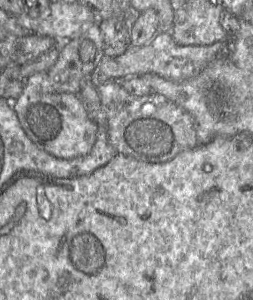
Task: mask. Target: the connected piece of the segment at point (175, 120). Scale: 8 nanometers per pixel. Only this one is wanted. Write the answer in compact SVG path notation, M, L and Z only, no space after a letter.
M120 81L104 83L97 86L97 90L107 116L108 141L118 155L160 164L198 146L193 117L164 96L135 96L127 92Z

